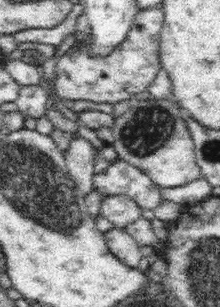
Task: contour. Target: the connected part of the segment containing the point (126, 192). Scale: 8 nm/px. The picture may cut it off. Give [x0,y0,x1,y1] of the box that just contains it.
[92,159,163,210]

